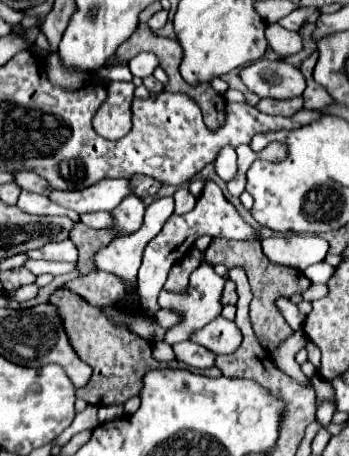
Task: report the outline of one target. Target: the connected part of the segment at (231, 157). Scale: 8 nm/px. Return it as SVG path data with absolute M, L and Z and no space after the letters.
M226 145L218 151L218 155L214 159L214 169L216 169L216 175L224 181L230 181L232 175L236 173L236 151L230 145Z

